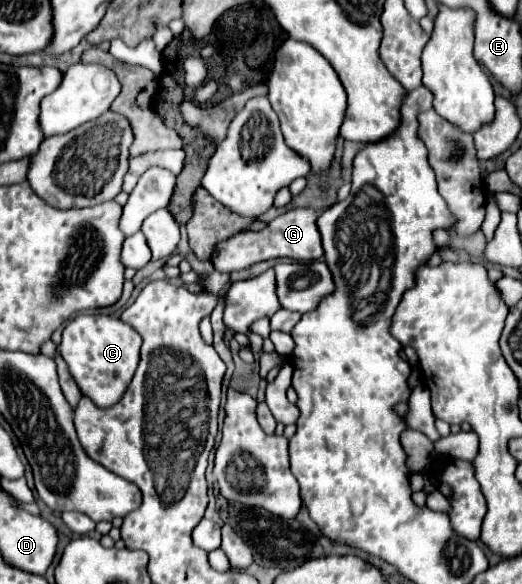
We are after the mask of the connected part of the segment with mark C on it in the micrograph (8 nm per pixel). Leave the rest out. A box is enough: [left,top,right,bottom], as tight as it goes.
[59,314,141,408]

